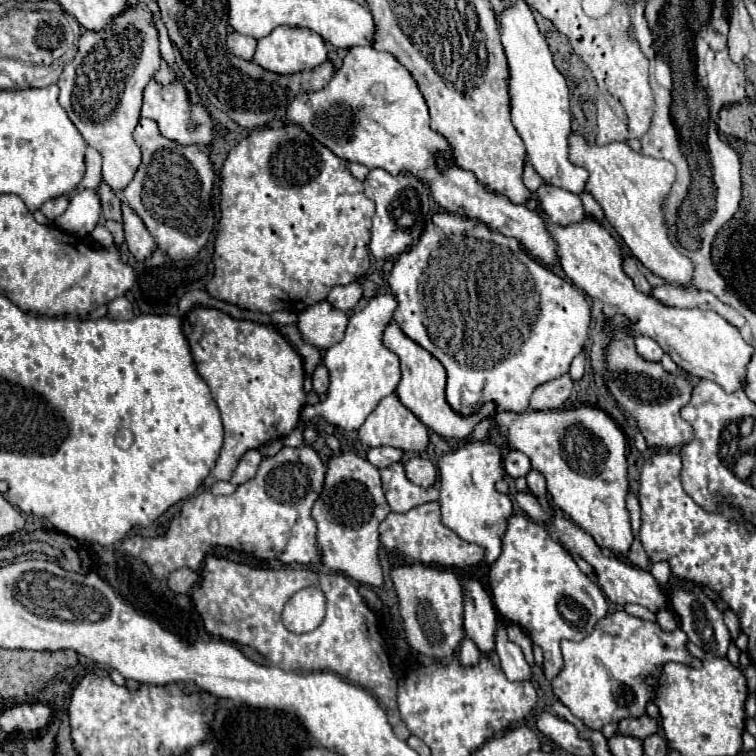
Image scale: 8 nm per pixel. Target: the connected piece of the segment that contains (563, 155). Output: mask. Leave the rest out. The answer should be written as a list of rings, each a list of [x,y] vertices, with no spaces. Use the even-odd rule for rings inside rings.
[[[525,2],[511,4],[499,18],[501,42],[509,62],[509,96],[511,96],[511,118],[519,136],[525,142],[527,158],[535,172],[549,184],[565,188],[573,194],[583,194],[589,172],[569,160],[569,134],[571,134],[571,112],[569,112],[569,88],[563,74],[555,68],[551,50],[545,36],[539,32],[531,8]]]

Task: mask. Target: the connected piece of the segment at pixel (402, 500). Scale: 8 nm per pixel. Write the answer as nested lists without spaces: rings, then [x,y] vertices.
[[[395,462],[393,466],[387,466],[379,472],[381,472],[387,502],[393,512],[407,512],[413,506],[419,506],[419,504],[439,498],[439,490],[435,486],[421,488],[417,484],[411,484],[403,472],[401,462]]]

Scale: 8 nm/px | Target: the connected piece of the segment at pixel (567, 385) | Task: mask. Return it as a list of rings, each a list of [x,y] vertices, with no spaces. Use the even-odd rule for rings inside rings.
[[[563,374],[551,382],[545,382],[539,388],[535,388],[531,396],[531,408],[557,410],[567,402],[567,398],[571,396],[571,390],[573,390],[573,380],[569,378],[569,374]]]

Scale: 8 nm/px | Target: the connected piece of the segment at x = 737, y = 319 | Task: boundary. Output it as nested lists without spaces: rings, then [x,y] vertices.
[[[663,286],[663,288],[653,288],[651,292],[653,298],[657,298],[663,304],[669,306],[711,306],[713,312],[725,316],[727,322],[731,322],[733,326],[741,328],[745,324],[745,318],[733,310],[731,306],[723,304],[717,296],[713,296],[707,290],[699,290],[695,286],[687,288],[687,286]]]

